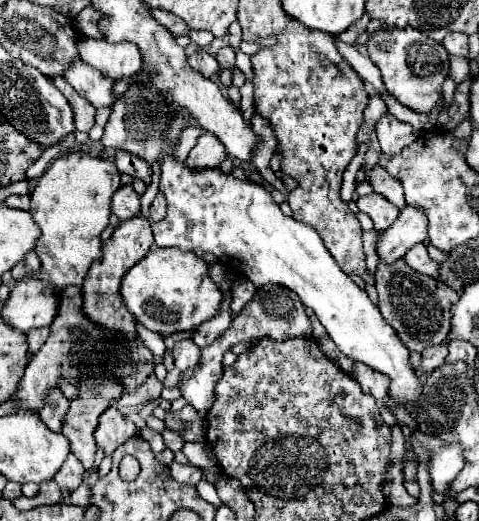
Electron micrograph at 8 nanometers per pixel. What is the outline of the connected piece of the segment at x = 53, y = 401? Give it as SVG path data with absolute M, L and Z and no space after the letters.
M56 389L56 391L50 391L46 403L42 405L42 411L36 411L36 413L42 419L42 423L50 427L50 431L60 431L66 409L68 409L68 399L60 389Z

